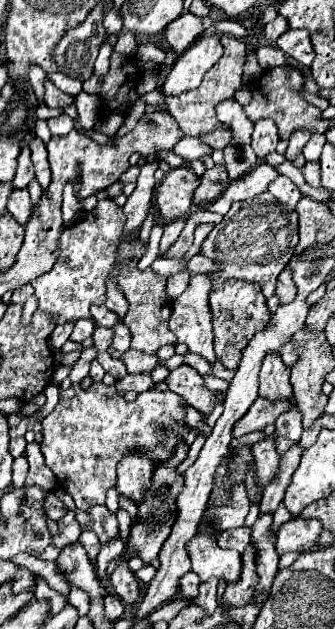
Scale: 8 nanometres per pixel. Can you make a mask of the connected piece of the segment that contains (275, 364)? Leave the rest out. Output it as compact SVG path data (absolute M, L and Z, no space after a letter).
M265 357L259 371L259 397L267 401L289 401L293 399L293 389L289 383L289 367L281 357Z

